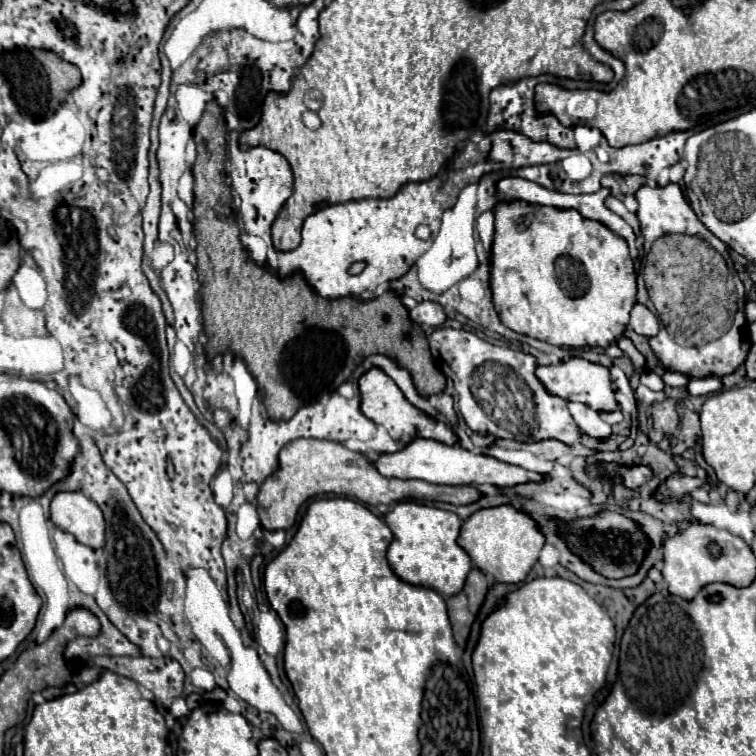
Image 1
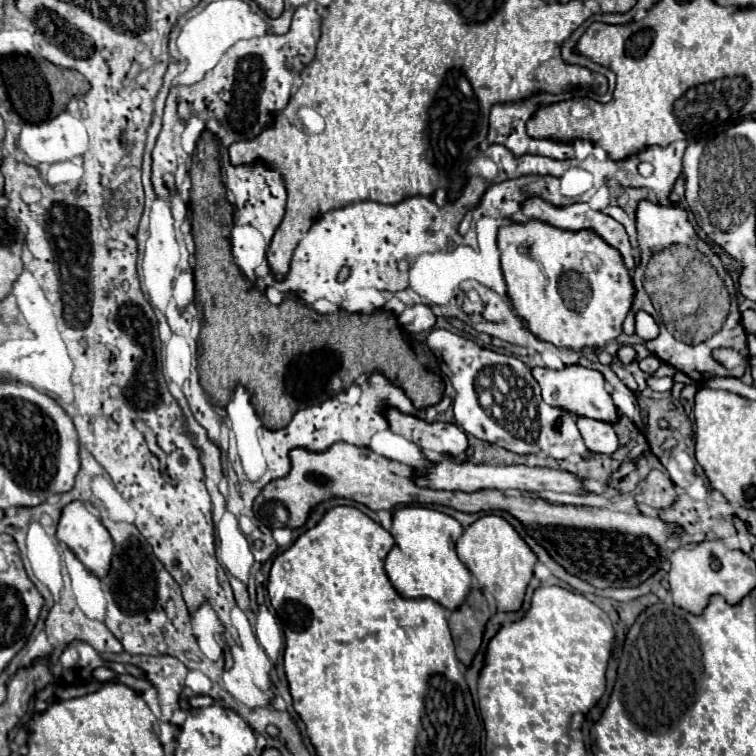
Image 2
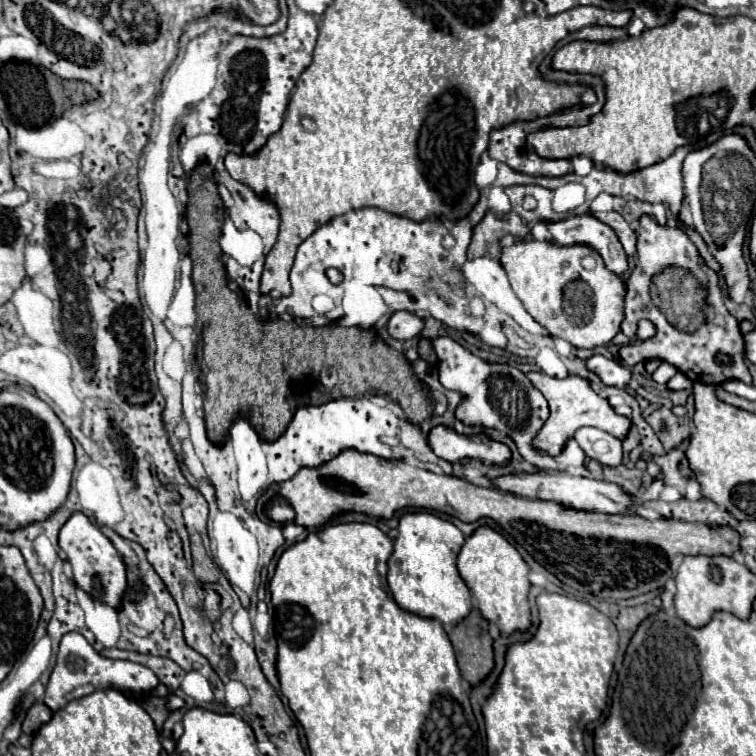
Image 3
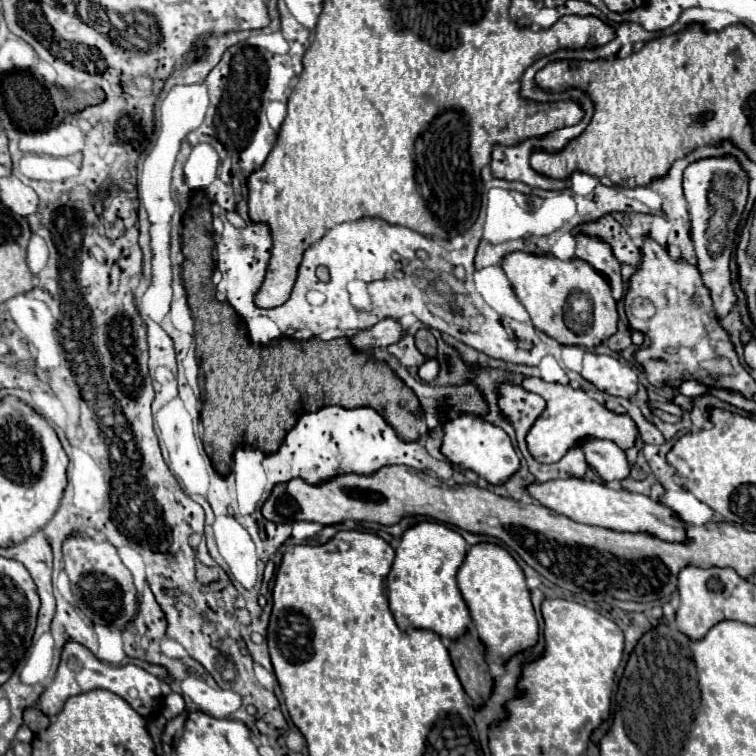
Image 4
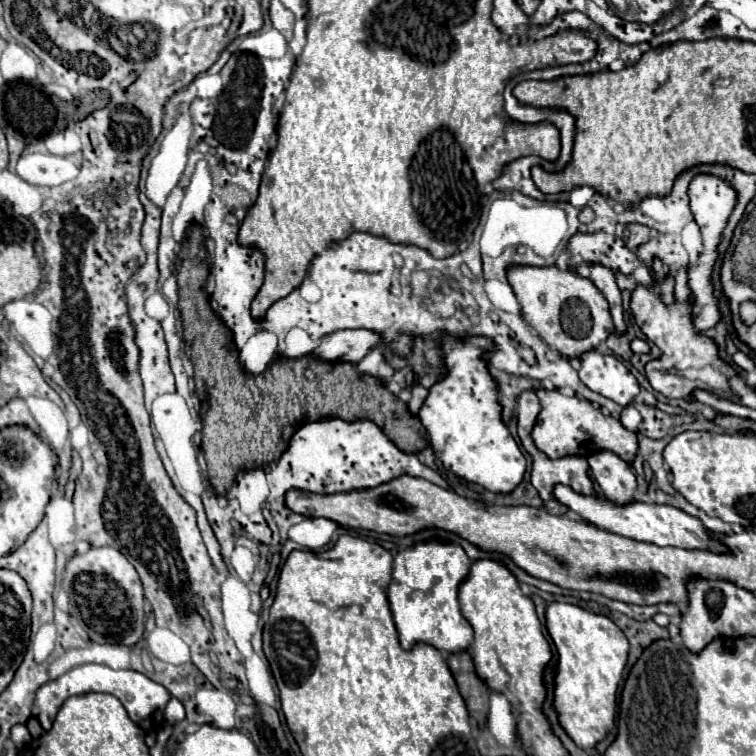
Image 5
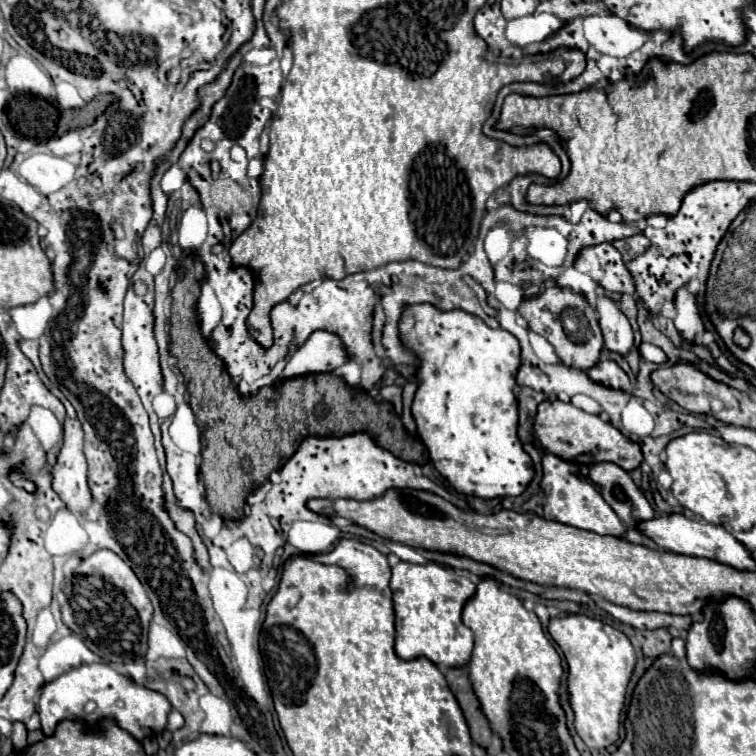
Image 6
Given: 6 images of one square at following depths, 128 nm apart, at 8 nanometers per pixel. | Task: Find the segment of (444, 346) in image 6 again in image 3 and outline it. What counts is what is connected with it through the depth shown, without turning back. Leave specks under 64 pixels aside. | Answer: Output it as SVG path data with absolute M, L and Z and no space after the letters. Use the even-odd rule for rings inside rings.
M436 426L428 432L426 440L434 454L448 462L458 462L462 458L478 458L484 464L506 464L510 460L510 450L504 444L492 442L484 434L464 436L456 434L452 428Z

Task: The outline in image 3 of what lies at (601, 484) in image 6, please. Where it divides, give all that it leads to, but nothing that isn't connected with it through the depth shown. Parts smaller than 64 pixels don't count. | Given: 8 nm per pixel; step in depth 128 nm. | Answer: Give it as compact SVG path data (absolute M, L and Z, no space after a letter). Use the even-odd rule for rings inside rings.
M584 426L574 434L574 440L580 444L588 458L598 460L600 464L618 466L622 462L622 442L616 440L616 436L608 436L608 432L600 428Z

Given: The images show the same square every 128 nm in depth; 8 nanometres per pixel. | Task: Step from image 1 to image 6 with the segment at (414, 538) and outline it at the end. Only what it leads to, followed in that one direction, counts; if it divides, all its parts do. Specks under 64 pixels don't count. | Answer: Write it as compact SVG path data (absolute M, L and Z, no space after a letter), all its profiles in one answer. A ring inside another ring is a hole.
M400 562L392 568L390 580L395 612L395 652L412 660L418 656L430 658L434 664L462 666L474 646L474 634L462 624L462 608L466 600L474 594L476 584L458 576L452 566L446 564L410 564Z

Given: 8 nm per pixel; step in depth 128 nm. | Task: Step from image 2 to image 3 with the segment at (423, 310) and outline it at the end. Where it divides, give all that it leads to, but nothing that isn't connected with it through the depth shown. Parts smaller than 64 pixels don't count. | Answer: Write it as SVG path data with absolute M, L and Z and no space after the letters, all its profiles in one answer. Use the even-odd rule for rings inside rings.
M400 310L400 312L392 314L386 328L388 328L390 338L408 340L408 338L414 338L414 336L420 336L420 332L424 328L424 320L418 318L416 314L412 314L412 312Z

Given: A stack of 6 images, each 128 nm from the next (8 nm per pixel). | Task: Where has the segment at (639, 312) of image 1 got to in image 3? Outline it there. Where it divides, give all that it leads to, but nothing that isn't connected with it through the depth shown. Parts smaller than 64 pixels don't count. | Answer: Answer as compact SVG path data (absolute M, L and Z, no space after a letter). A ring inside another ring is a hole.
M642 318L642 320L638 322L638 332L636 332L636 338L638 338L638 340L648 340L648 338L652 338L654 334L656 334L654 324L652 324L650 320Z

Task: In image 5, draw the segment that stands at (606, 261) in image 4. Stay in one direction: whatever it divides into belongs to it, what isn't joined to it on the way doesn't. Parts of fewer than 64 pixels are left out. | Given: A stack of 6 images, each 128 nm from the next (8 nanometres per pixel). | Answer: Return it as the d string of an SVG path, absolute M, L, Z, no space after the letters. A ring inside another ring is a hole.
M592 264L590 266L590 278L610 304L610 314L614 318L616 334L626 332L626 324L622 318L622 294L620 294L620 288L616 284L616 274L602 264Z

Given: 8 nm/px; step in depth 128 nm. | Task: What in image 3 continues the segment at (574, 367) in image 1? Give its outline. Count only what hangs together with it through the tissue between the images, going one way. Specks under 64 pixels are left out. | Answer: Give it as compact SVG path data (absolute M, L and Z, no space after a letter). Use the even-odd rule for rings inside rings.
M528 372L528 378L544 394L544 398L550 404L550 418L542 426L540 434L534 438L536 448L548 452L550 456L556 456L564 448L566 440L570 440L574 436L574 432L582 426L596 426L600 430L610 432L612 436L616 436L620 440L626 436L626 432L630 428L630 420L626 416L616 414L614 408L608 404L608 400L598 396L590 388L590 382L586 378L576 376L576 374L568 374L566 378L552 378L542 372Z

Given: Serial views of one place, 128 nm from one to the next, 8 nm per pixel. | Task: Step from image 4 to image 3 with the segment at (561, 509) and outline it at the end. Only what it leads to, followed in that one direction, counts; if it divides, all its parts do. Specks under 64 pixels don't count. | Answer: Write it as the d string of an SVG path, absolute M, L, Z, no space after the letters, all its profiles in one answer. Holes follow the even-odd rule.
M534 472L534 474L524 474L524 476L506 474L506 476L498 476L498 478L490 478L490 482L502 492L512 492L512 494L526 496L526 498L552 500L552 502L566 504L576 510L592 510L592 512L608 512L608 514L628 514L630 512L628 494L620 486L604 482L604 480L572 476L566 472Z

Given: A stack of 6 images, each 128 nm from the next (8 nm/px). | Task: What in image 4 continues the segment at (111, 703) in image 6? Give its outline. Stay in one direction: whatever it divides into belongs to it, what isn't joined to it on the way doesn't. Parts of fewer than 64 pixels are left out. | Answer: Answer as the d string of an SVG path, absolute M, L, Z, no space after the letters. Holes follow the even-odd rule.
M70 640L64 644L60 666L58 666L58 672L54 676L54 682L42 692L42 696L38 700L38 708L48 716L56 716L70 696L78 696L78 694L102 688L102 690L110 690L110 692L122 696L138 714L150 718L152 714L158 712L158 700L162 696L160 684L162 682L156 676L152 676L150 672L146 672L144 668L140 668L136 664L112 666L108 662L98 660L84 644Z

